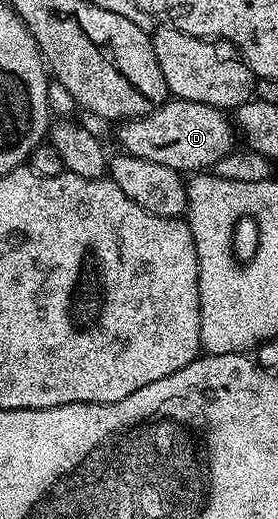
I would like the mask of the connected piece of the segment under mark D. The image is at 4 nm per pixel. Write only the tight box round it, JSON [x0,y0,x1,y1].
[118,98,236,172]

